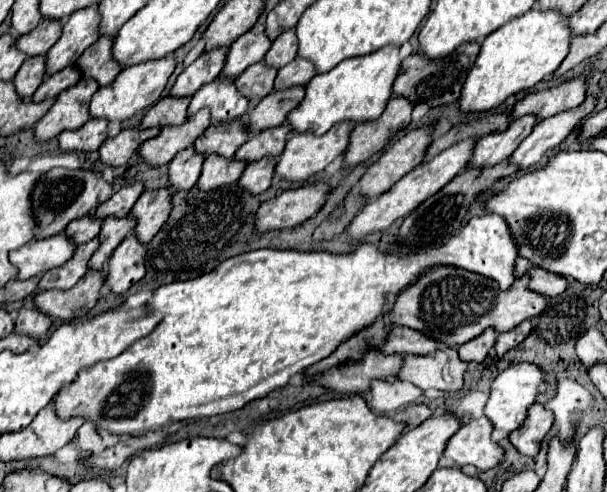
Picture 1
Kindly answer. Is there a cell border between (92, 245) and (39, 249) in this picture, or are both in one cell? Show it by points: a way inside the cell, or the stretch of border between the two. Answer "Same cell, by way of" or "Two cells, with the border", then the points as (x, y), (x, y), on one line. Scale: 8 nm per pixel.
Two cells, with the border (41, 277), (47, 270), (62, 266), (67, 260), (70, 260), (78, 245)

